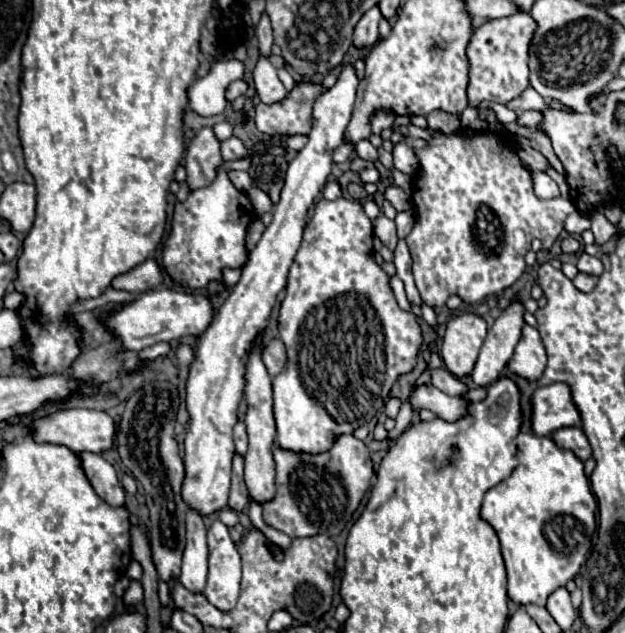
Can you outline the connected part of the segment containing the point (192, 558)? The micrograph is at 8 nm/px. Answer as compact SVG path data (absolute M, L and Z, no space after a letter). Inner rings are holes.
M187 511L187 545L183 551L183 565L179 583L193 593L203 593L207 581L207 541L203 519L195 511Z

